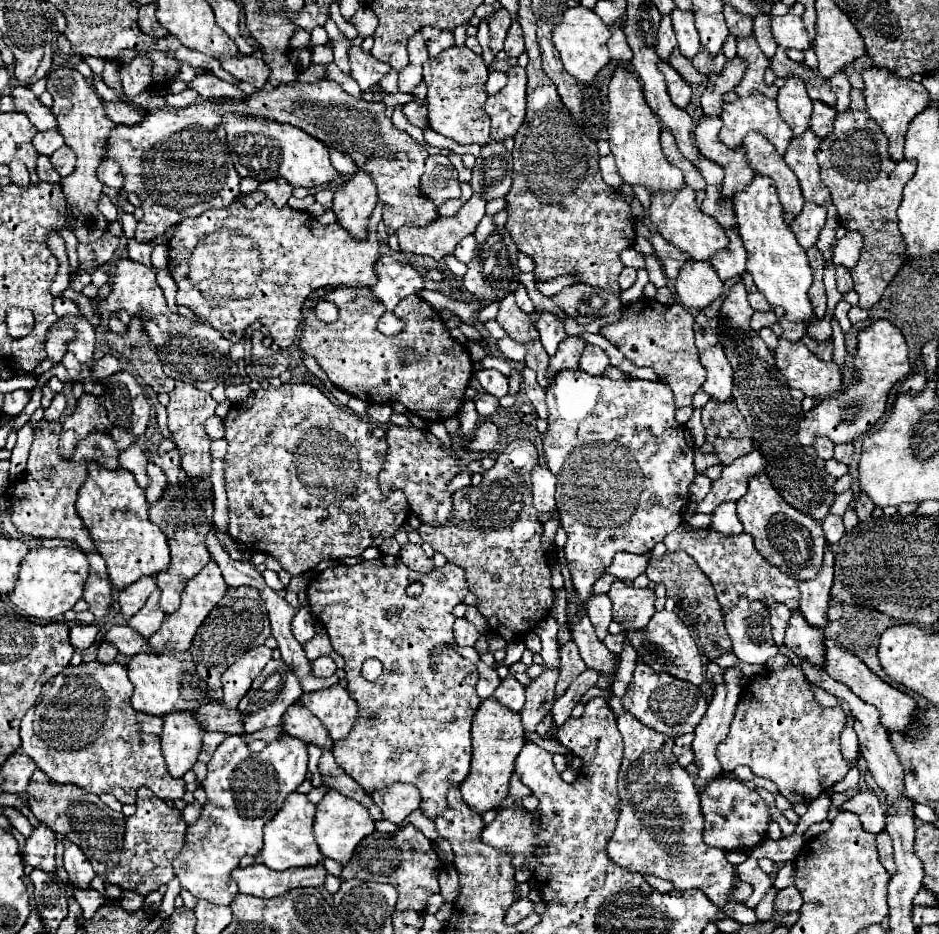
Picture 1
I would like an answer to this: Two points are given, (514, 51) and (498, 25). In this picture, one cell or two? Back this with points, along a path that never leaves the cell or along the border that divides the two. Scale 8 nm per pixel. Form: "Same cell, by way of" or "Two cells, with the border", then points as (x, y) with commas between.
Two cells, with the border (504, 49), (504, 42), (509, 27), (511, 26), (511, 23), (514, 20)

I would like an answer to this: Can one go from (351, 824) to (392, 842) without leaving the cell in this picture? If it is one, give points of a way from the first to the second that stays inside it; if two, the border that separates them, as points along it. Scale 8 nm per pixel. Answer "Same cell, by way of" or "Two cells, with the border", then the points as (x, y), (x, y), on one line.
Two cells, with the border (342, 866), (349, 864), (350, 858), (353, 858), (354, 850), (359, 846), (359, 843), (365, 837), (368, 837), (371, 833), (374, 833), (375, 831)

